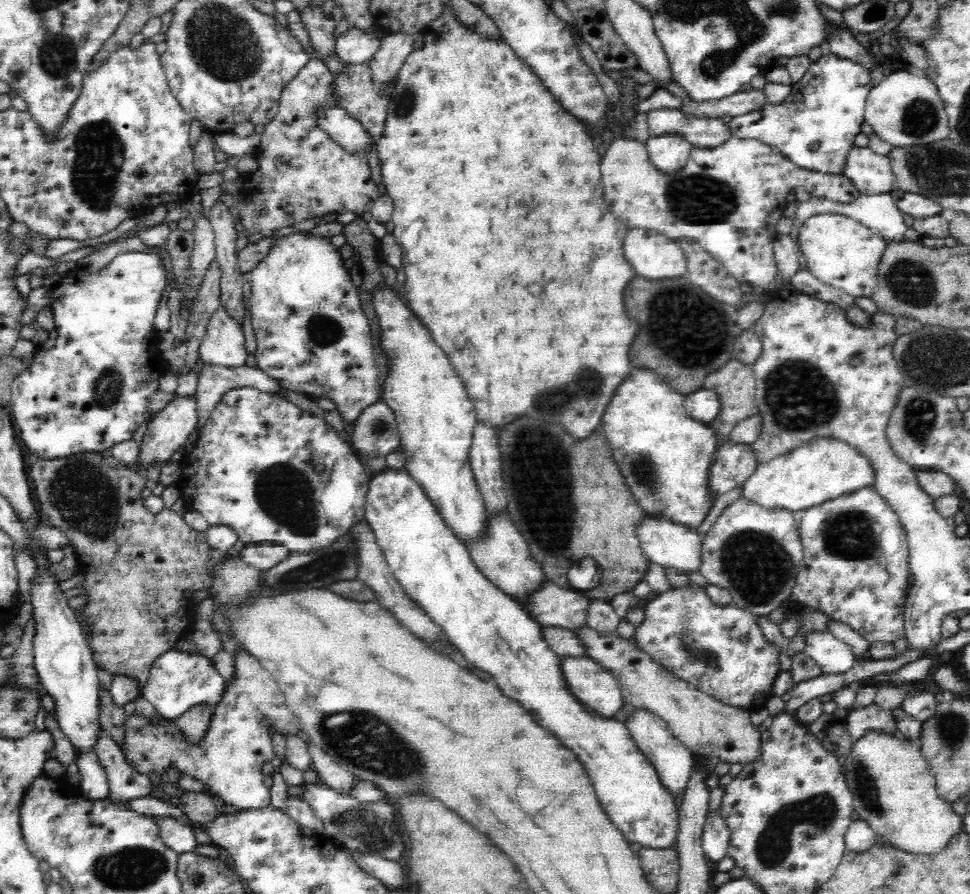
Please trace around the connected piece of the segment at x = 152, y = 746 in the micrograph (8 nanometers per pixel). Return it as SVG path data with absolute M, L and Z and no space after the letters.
M236 643L234 652L234 678L228 680L224 687L223 697L215 704L208 722L207 732L199 743L189 743L185 735L179 729L175 719L163 718L162 716L140 716L135 712L126 714L124 721L124 737L121 752L125 757L125 762L139 774L149 775L156 773L166 776L169 769L175 768L181 776L190 776L202 784L213 796L218 796L225 804L234 806L240 811L248 811L268 807L270 805L269 789L263 785L263 766L272 762L275 758L274 736L288 738L298 738L302 730L301 721L292 712L286 702L284 693L280 690L278 683L273 676L245 650L244 647Z

